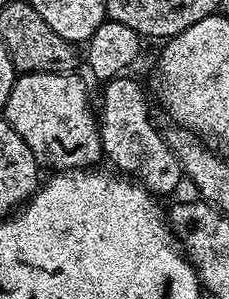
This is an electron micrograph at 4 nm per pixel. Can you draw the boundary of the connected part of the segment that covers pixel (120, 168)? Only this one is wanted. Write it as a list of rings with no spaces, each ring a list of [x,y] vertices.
[[[116,77],[104,84],[105,92],[99,103],[99,126],[101,128],[101,153],[114,163],[118,172],[132,177],[154,196],[169,195],[180,183],[183,172],[175,153],[167,145],[162,128],[153,124],[149,116],[149,103],[141,87],[133,79]]]

